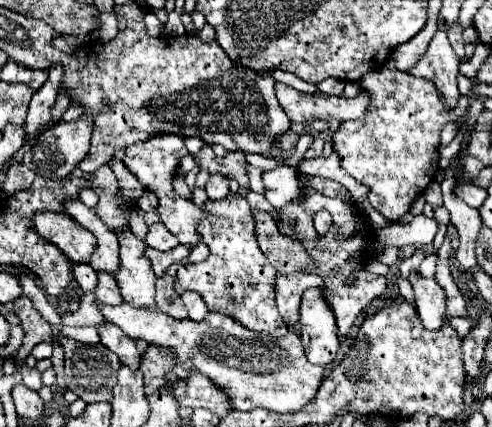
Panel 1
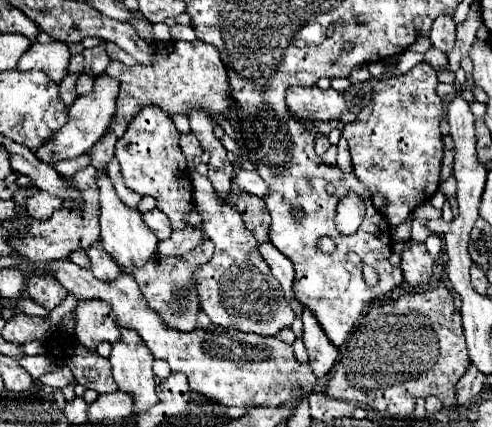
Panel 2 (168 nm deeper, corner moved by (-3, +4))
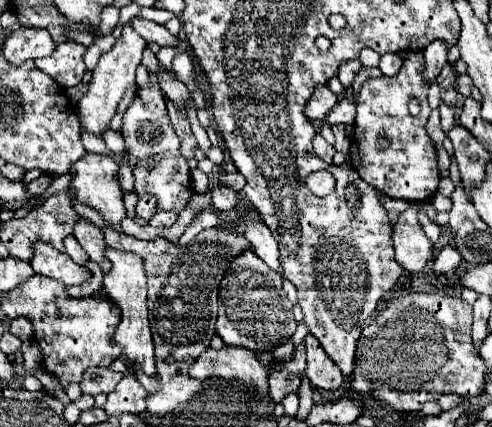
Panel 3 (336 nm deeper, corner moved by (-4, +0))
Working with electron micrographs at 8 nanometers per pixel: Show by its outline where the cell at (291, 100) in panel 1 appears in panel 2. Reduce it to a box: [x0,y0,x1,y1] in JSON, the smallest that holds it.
[286,86,350,122]

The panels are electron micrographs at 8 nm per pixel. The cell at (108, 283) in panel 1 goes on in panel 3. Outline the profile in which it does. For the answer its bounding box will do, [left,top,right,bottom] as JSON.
[75,220,111,274]

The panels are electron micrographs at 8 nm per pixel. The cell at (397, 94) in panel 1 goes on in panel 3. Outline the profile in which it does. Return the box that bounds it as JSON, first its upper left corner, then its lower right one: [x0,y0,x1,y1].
[349,52,441,202]

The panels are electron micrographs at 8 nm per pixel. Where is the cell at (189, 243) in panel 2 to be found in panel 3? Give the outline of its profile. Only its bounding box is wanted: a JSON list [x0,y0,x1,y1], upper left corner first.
[177,212,219,246]

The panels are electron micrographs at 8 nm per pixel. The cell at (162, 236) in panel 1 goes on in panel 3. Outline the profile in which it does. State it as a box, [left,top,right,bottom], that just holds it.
[149,212,177,228]

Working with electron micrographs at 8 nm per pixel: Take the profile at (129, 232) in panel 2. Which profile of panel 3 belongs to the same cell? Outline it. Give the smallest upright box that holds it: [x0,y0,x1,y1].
[71,154,127,236]

